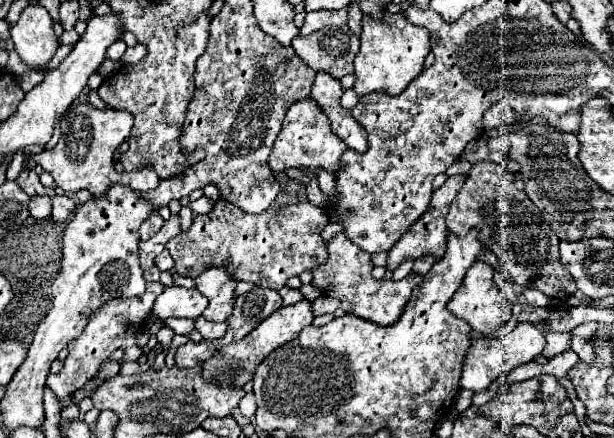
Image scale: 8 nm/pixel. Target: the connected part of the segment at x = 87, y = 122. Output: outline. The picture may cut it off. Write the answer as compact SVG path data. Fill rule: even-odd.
M77 103L61 121L61 139L55 149L33 155L31 159L39 163L45 171L49 171L55 183L65 193L75 193L79 189L87 189L91 195L103 195L113 183L129 185L135 191L149 191L159 183L153 167L139 167L135 171L115 171L113 167L113 151L117 145L127 141L129 129L133 125L133 115L117 109L97 109L91 103Z

